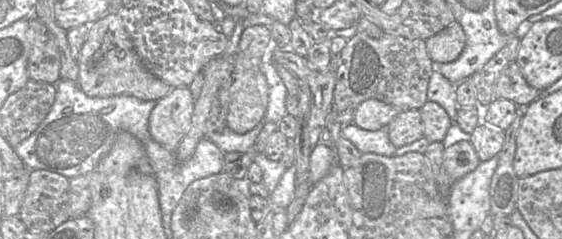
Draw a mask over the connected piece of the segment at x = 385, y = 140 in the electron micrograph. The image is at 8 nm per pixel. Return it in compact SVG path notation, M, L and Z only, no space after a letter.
M352 123L343 125L341 137L352 142L362 154L374 153L392 157L397 149L389 139L387 127L376 131L368 131Z

